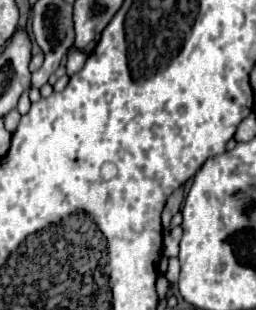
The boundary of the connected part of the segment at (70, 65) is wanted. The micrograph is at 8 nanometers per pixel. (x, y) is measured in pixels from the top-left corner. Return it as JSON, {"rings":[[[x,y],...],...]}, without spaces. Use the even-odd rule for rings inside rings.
{"rings":[[[72,49],[70,57],[68,57],[68,63],[66,63],[68,75],[74,75],[76,71],[80,71],[82,65],[84,65],[84,61],[86,61],[86,55],[82,55],[78,49]]]}

